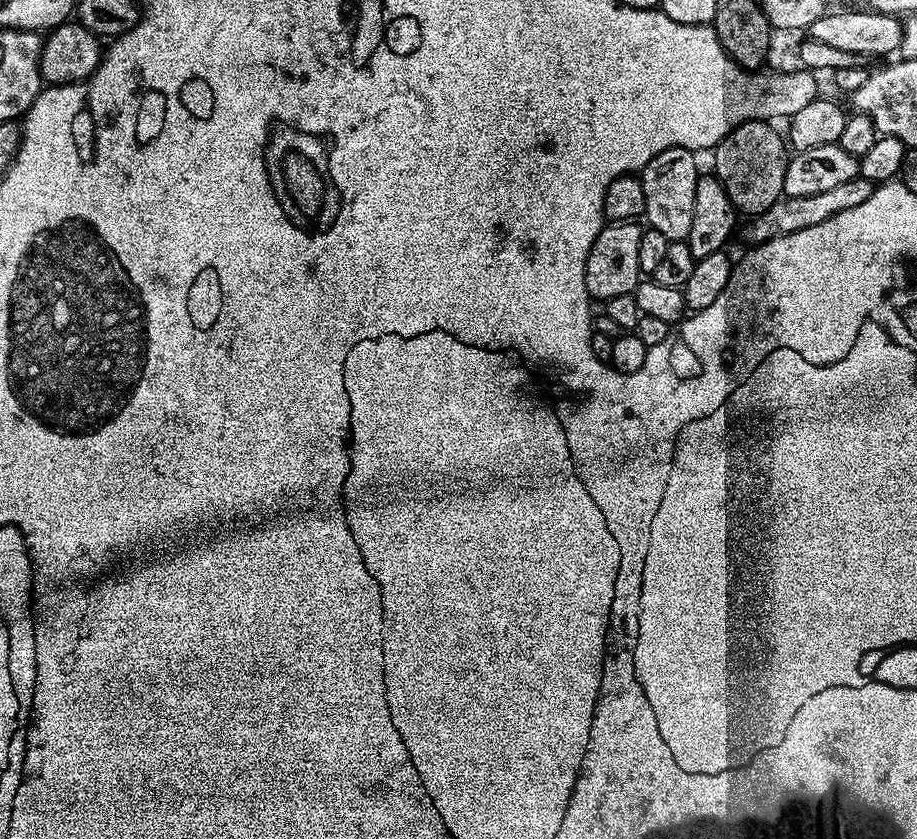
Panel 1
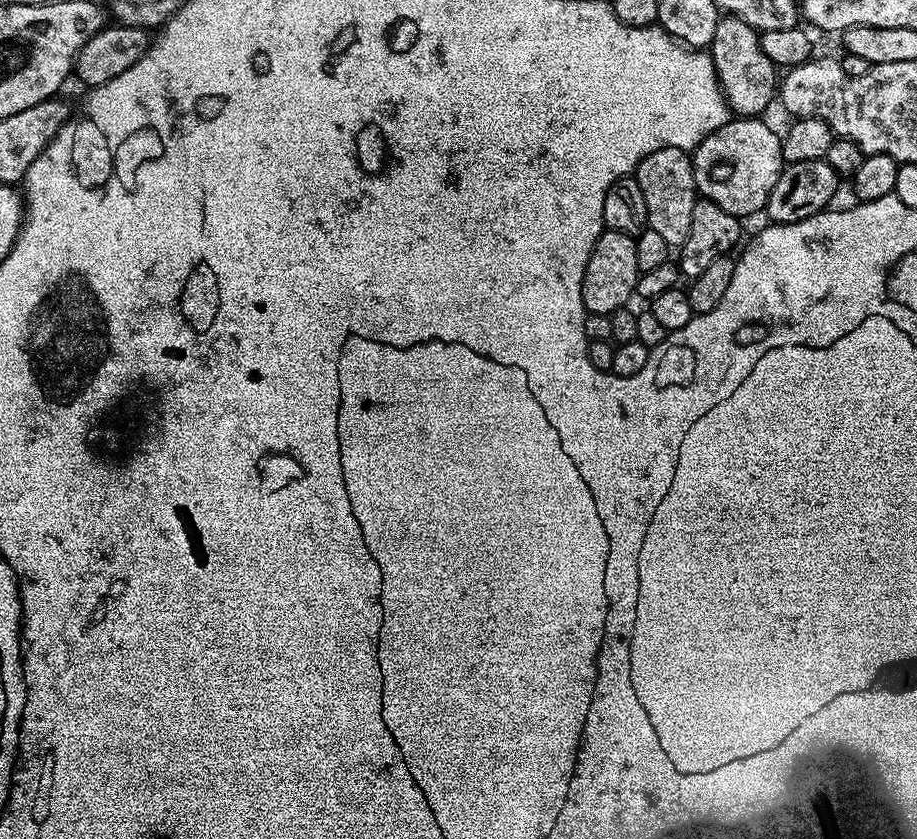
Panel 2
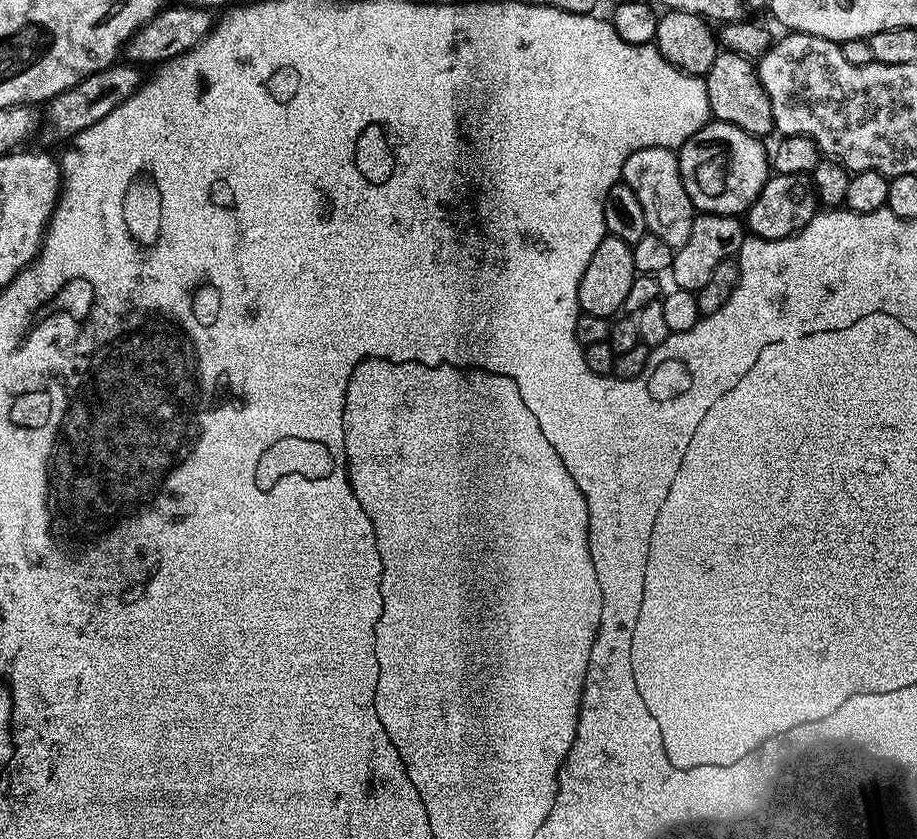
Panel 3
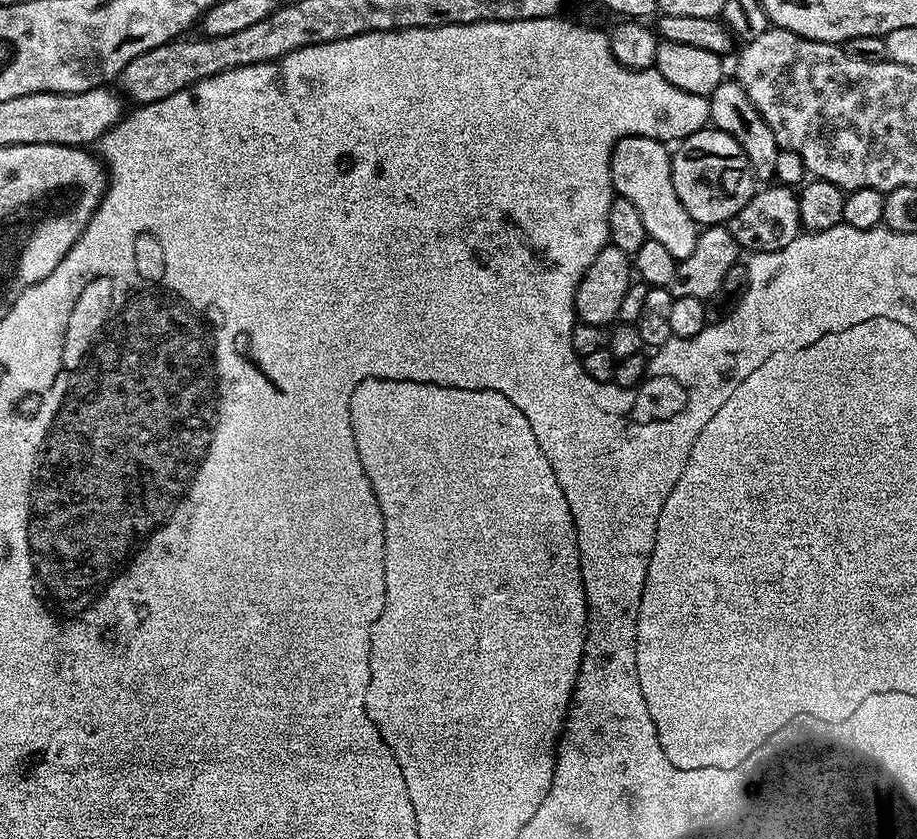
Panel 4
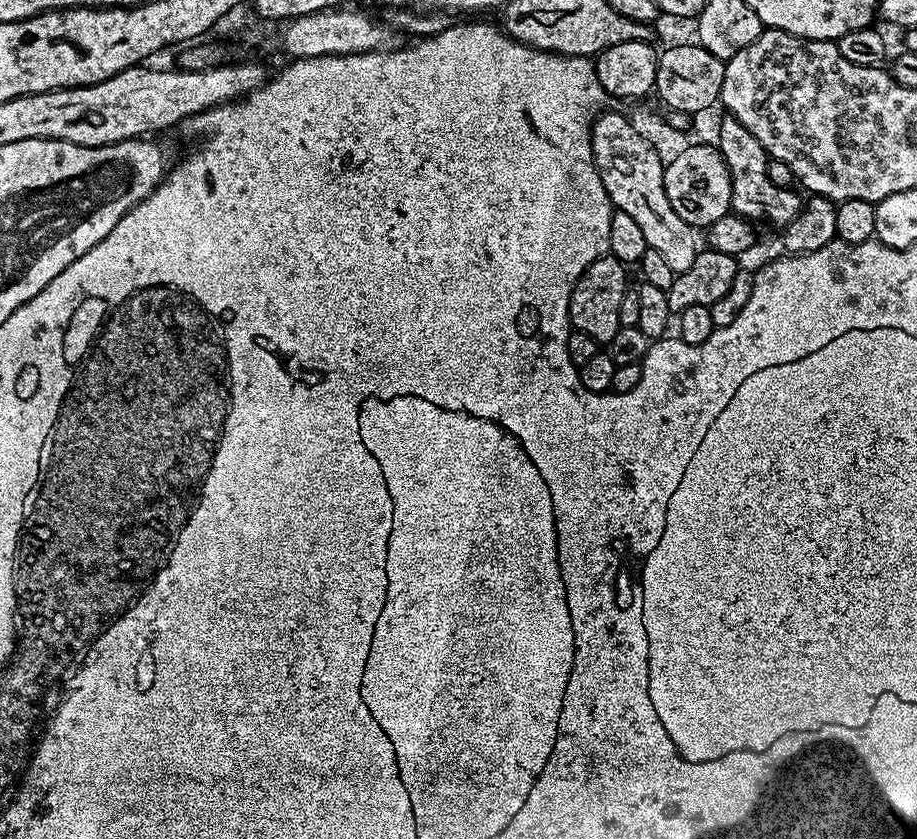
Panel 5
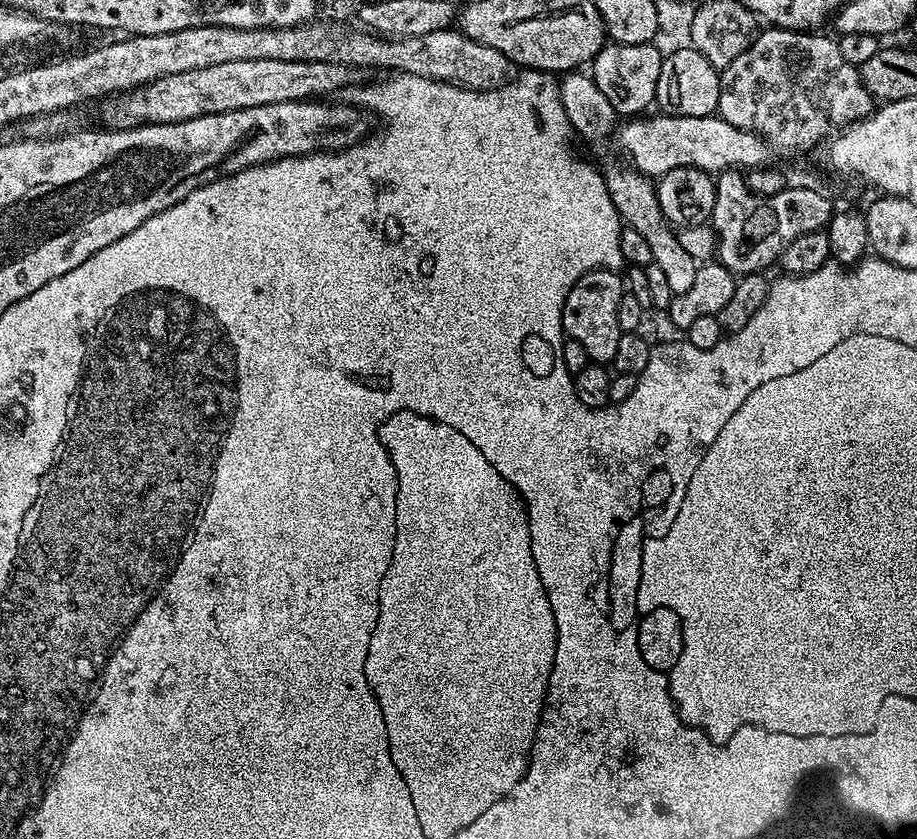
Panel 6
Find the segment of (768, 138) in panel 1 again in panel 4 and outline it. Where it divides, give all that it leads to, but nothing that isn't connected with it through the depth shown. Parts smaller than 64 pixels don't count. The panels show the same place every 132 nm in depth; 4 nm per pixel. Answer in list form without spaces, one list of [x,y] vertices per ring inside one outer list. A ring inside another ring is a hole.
[[[711,126],[690,134],[675,145],[672,152],[672,177],[674,190],[678,190],[678,198],[682,206],[686,206],[686,214],[690,214],[690,218],[694,218],[700,226],[727,225],[728,221],[734,218],[734,214],[738,214],[738,210],[746,206],[754,191],[752,167],[742,146],[738,146],[738,142],[730,138],[730,134]]]

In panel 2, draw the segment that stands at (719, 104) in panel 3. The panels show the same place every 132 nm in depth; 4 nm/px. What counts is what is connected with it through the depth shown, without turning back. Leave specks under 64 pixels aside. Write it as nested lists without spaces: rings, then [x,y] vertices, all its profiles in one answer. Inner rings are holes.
[[[721,15],[718,26],[714,30],[714,38],[710,45],[710,55],[712,57],[712,65],[716,71],[716,77],[720,83],[720,92],[724,95],[724,100],[729,109],[737,117],[759,117],[764,114],[760,112],[766,111],[771,106],[772,100],[774,104],[778,96],[778,69],[774,62],[770,62],[770,58],[766,58],[766,50],[762,50],[760,33],[757,32],[754,26],[742,22],[742,18],[737,16]]]

